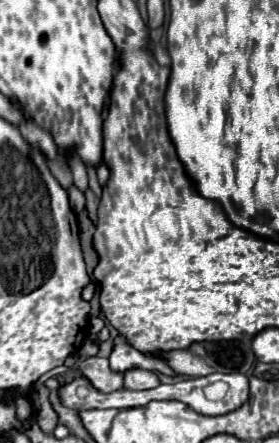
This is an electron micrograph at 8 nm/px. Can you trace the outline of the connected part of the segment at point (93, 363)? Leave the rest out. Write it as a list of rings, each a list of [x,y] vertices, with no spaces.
[[[89,357],[79,363],[79,371],[99,393],[111,393],[123,387],[123,375],[113,373],[109,367],[109,359]]]

